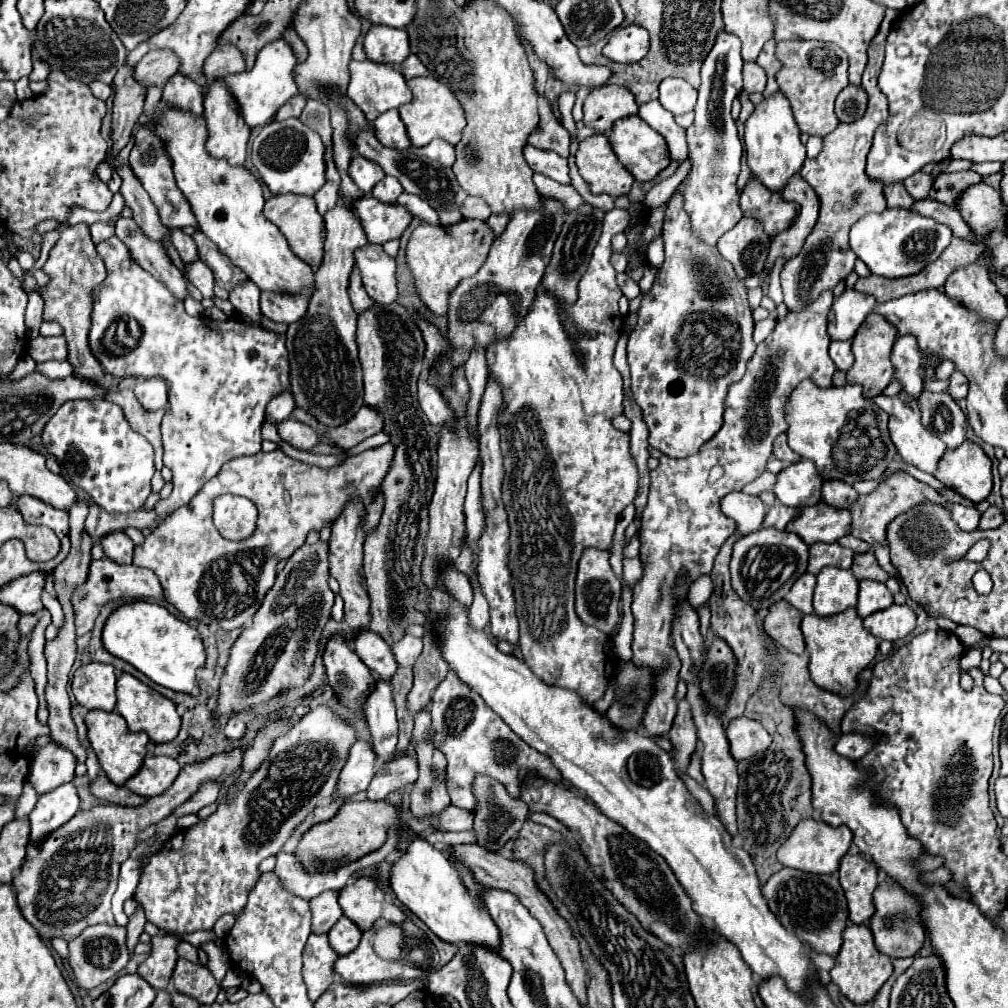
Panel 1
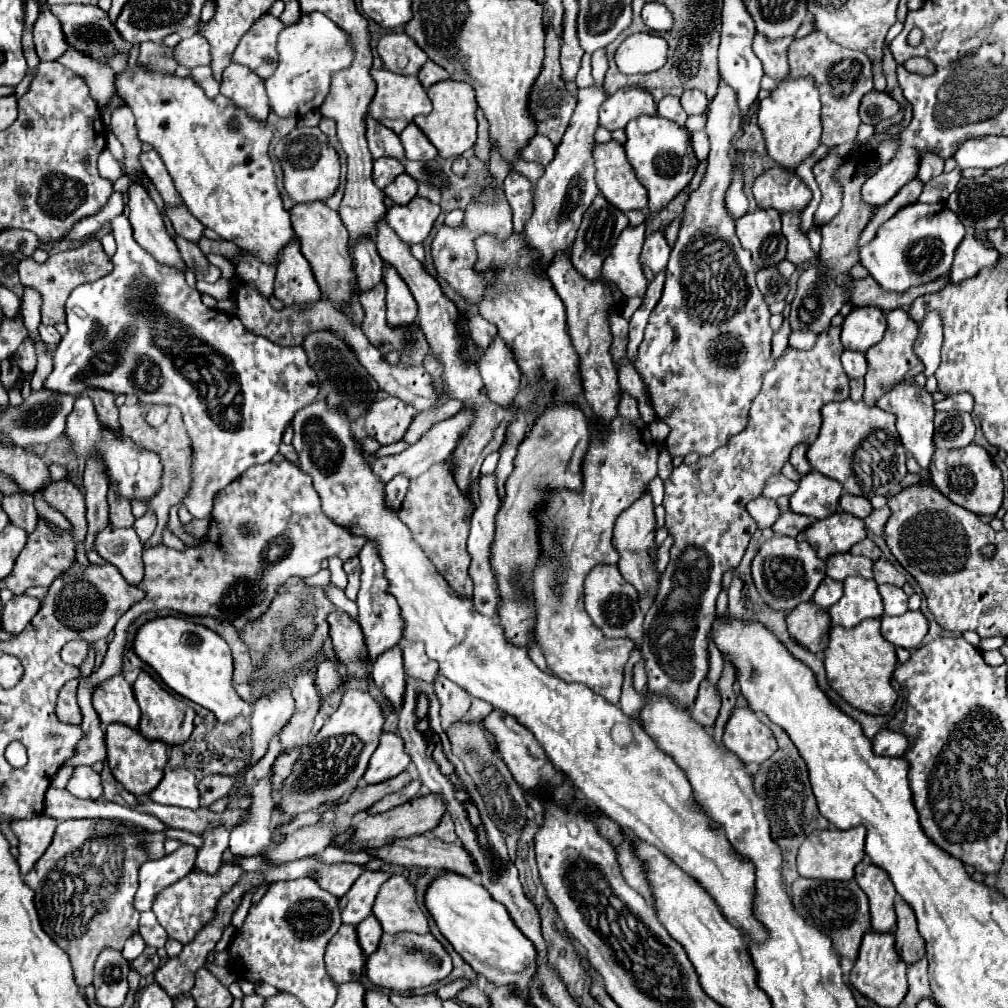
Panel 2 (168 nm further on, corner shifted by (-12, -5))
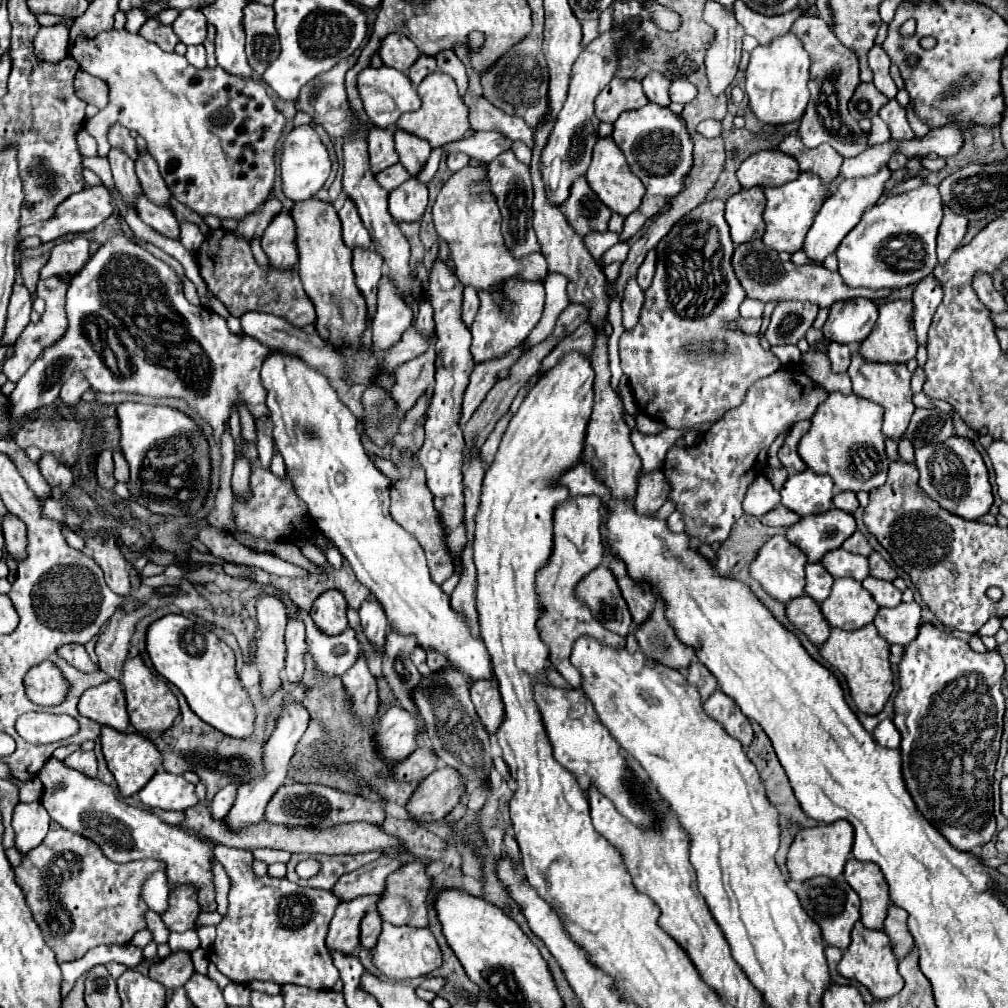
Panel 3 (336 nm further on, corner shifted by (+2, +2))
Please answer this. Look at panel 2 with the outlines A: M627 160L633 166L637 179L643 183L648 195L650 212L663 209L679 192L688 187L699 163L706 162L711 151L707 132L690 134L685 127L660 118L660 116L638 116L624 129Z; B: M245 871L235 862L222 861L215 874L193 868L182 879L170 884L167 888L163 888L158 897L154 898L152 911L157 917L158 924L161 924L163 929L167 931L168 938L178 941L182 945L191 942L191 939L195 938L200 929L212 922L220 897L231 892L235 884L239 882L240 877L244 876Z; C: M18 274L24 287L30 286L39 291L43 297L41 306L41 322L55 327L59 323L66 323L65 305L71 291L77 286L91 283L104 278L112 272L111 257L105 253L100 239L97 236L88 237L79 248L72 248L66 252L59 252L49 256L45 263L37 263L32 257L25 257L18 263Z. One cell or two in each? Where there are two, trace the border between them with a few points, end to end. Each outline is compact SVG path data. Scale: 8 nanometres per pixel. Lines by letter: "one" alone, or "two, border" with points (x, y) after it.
A: two, border (690, 134), (690, 145), (698, 163)
B: one
C: one

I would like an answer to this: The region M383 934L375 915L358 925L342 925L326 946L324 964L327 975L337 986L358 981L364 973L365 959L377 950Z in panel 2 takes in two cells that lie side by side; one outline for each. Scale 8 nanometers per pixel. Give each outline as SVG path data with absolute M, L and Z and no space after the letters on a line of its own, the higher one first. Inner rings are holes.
M375 915L367 916L367 919L363 919L360 924L356 925L357 941L365 957L377 950L382 934L381 924Z
M342 925L326 946L324 964L327 975L337 986L358 981L364 973L366 957L359 947L356 925Z

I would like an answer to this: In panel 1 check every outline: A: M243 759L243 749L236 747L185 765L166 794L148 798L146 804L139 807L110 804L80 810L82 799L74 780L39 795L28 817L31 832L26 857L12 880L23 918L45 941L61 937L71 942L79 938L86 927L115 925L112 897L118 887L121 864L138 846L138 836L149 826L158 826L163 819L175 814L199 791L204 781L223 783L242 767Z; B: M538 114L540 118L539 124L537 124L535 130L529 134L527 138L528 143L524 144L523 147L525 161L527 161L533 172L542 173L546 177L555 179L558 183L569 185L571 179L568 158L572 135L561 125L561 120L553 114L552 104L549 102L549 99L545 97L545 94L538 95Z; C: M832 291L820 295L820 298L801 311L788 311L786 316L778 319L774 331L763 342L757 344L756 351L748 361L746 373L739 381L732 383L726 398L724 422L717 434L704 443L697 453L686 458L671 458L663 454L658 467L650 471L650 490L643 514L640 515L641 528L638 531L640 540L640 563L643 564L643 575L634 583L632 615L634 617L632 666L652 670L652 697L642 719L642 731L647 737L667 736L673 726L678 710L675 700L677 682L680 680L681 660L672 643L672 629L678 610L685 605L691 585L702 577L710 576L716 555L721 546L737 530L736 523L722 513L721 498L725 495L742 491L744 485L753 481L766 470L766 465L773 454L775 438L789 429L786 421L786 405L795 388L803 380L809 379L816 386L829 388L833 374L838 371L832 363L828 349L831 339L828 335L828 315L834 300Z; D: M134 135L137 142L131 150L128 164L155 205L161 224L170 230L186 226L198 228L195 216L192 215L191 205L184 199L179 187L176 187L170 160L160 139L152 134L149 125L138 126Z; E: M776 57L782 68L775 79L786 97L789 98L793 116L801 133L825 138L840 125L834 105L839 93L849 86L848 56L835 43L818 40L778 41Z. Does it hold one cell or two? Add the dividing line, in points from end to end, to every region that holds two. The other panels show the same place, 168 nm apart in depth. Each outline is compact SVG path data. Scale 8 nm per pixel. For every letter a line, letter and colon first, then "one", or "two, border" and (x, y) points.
A: two, border (80, 810), (63, 824), (52, 830), (38, 843), (30, 842)
B: two, border (528, 143), (543, 149), (554, 150), (567, 158)
C: one
D: one
E: one

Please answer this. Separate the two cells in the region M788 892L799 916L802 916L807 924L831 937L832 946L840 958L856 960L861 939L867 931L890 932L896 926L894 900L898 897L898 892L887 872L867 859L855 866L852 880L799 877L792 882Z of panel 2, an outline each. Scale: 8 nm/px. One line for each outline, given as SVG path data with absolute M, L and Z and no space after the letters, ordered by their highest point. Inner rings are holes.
M865 859L855 866L854 879L868 898L870 929L881 933L893 931L896 926L894 900L898 892L887 872Z
M799 877L792 882L788 892L799 916L831 937L832 946L840 958L857 959L861 939L871 929L868 898L855 879L835 881Z

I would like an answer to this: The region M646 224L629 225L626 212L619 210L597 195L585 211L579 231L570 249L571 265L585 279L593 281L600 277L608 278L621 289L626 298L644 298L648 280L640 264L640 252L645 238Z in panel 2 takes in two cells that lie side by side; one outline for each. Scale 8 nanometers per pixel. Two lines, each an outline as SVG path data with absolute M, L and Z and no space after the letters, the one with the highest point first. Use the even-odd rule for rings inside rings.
M601 194L597 195L585 211L579 231L577 231L575 241L570 249L570 261L574 270L589 281L600 279L607 255L611 253L617 239L620 238L621 232L623 232L623 229L628 228L628 225L629 219L626 212L610 204Z
M646 224L628 225L623 229L602 267L602 277L621 289L626 298L644 298L648 280L640 264L640 252L645 238Z

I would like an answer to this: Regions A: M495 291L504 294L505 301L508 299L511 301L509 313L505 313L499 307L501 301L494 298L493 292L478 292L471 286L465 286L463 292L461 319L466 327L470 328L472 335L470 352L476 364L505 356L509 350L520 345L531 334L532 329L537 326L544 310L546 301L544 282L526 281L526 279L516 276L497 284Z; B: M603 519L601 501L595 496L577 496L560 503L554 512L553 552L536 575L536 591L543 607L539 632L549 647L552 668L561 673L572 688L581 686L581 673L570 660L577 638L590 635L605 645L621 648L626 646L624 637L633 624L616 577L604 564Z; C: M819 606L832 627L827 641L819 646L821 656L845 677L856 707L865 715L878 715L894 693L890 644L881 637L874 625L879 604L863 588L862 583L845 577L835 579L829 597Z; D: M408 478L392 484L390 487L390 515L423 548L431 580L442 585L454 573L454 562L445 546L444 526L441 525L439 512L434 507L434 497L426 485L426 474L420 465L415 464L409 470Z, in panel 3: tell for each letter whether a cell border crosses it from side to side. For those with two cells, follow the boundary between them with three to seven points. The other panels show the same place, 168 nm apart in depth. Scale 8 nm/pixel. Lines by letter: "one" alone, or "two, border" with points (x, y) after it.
A: two, border (478, 292), (479, 306), (470, 327)
B: two, border (603, 564), (593, 568), (576, 585), (575, 594), (599, 622), (623, 638)
C: two, border (873, 623), (869, 622), (854, 630), (832, 628)
D: one

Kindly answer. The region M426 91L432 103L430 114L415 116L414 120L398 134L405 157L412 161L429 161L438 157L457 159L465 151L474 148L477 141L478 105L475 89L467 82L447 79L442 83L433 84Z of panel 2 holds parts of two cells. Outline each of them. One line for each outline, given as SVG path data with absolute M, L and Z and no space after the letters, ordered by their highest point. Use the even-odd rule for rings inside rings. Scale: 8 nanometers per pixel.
M451 79L435 83L427 94L432 103L432 110L427 115L415 116L413 122L425 133L432 146L435 146L438 157L457 159L465 151L474 148L478 137L476 110L478 109L475 89L467 82L456 82Z
M413 121L398 135L407 159L412 161L429 161L438 158L435 146L431 145L425 133Z

